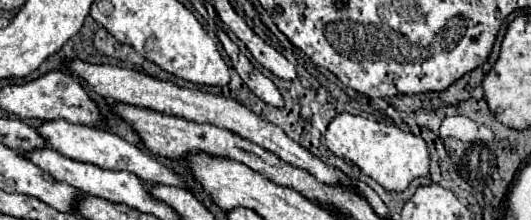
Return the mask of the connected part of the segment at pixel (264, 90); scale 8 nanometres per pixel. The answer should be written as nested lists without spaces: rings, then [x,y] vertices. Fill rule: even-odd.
[[[216,29],[216,37],[220,39],[220,43],[226,49],[226,53],[228,53],[234,69],[238,71],[238,75],[242,77],[242,81],[250,87],[250,91],[256,97],[260,97],[264,103],[282,109],[284,101],[282,101],[282,95],[280,95],[278,87],[266,75],[262,75],[258,69],[254,69],[254,65],[248,61],[248,57],[244,53],[240,53],[238,45],[222,29]]]

